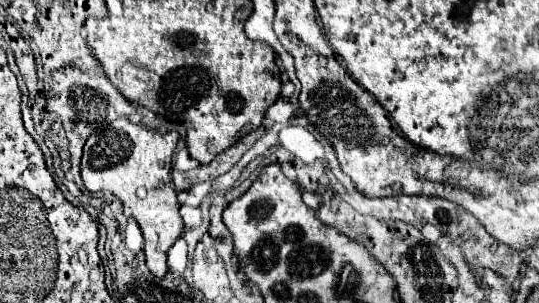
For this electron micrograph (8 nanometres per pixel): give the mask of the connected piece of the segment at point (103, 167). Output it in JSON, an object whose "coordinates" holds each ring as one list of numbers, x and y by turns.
{"coordinates":[[120,117,108,123,102,129,96,129,88,137,82,155,82,181,90,193,110,191,120,193,120,201,132,211,132,217,138,221,144,233,144,253,150,271,156,277,164,277,166,253,184,233,184,221,178,213,176,189,170,179,172,155,180,139,178,131,158,133,142,127,140,123,130,123,126,117]]}

